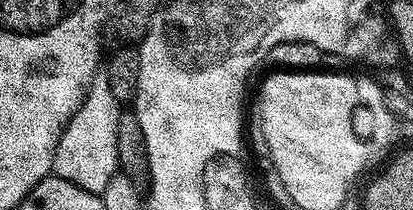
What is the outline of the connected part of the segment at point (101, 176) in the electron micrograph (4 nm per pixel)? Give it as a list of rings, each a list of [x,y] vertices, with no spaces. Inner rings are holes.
[[[109,74],[95,75],[86,99],[68,121],[56,145],[53,174],[64,181],[72,181],[72,185],[78,185],[85,191],[101,193],[120,171],[116,153],[116,125],[119,110],[120,100],[112,93]]]

